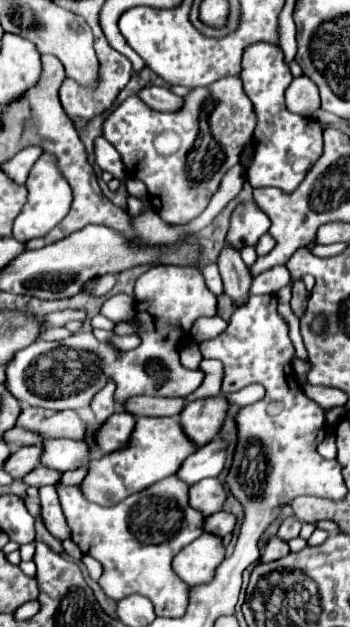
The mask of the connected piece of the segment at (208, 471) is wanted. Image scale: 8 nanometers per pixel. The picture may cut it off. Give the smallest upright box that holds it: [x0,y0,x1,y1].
[177,438,225,486]

